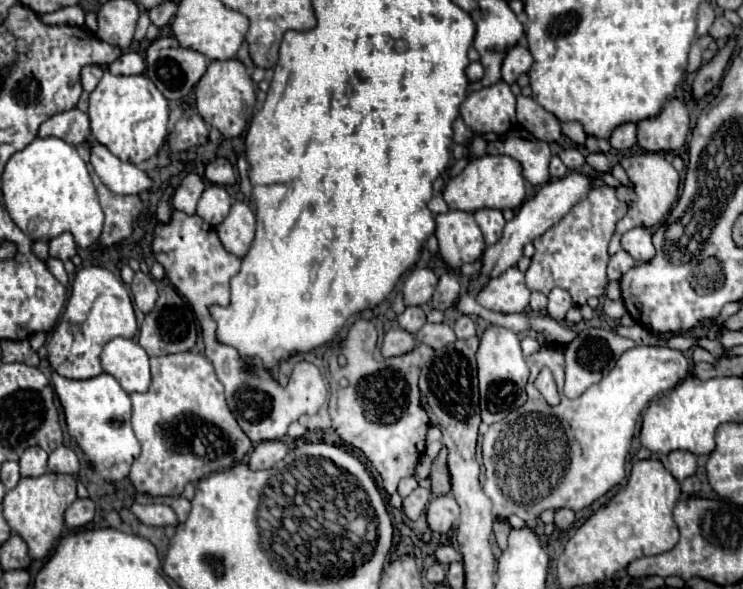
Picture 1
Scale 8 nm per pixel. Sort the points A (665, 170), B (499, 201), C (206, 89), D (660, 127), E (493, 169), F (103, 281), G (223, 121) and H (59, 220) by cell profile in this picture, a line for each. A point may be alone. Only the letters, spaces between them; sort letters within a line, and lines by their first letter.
A
B E
C G
D
F
H

